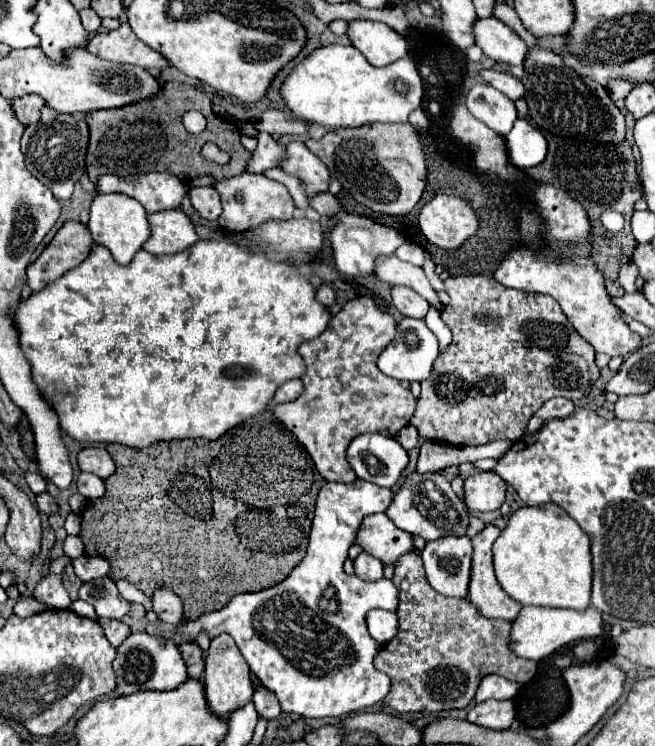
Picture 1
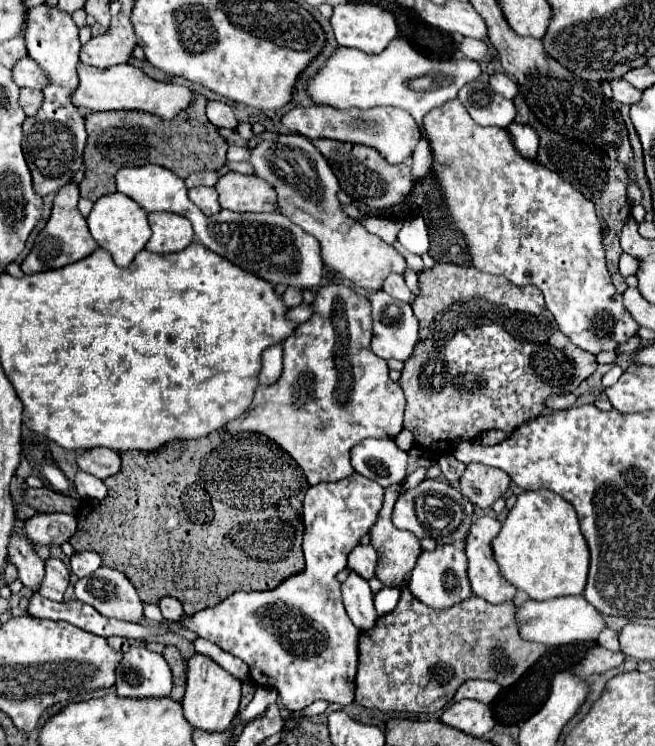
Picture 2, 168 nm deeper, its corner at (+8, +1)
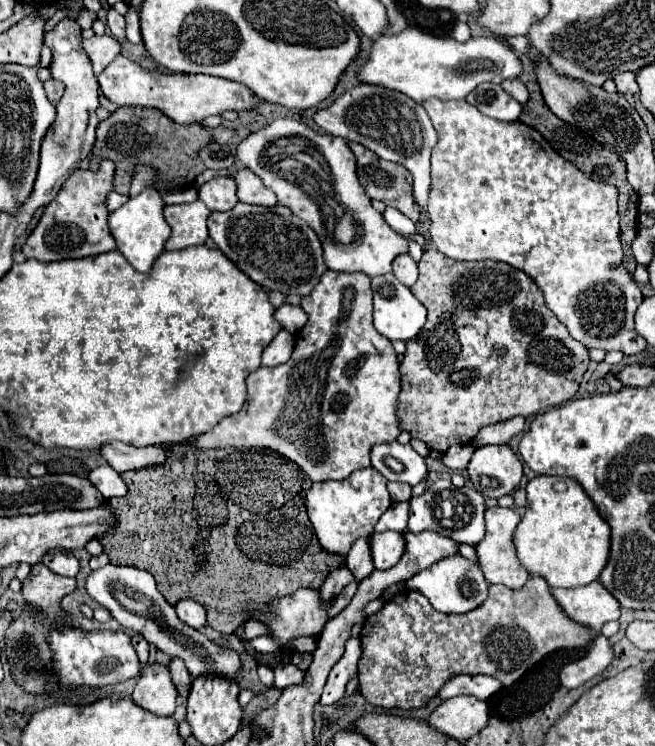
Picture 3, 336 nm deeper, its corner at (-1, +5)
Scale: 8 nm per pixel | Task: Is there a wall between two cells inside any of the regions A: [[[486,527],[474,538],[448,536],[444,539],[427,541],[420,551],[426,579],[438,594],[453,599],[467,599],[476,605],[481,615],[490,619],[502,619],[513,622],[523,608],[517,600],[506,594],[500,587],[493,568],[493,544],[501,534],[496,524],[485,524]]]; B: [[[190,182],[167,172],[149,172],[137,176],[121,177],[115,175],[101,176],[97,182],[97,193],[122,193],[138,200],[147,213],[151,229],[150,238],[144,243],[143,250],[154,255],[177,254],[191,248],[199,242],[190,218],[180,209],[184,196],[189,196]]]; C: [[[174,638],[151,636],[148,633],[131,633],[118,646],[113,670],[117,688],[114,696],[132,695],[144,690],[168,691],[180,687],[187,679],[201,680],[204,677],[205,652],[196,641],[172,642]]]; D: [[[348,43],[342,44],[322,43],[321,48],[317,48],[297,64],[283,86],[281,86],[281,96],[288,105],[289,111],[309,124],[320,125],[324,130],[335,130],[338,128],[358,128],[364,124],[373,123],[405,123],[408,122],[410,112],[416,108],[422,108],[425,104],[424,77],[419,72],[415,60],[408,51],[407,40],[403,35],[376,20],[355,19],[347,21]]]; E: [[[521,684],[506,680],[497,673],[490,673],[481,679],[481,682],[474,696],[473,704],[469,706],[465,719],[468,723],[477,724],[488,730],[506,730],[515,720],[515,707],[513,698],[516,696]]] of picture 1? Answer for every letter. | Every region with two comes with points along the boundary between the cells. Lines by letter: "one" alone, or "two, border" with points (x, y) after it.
A: two, border (471, 539), (472, 556), (470, 560), (467, 598)
B: two, border (179, 208), (173, 207), (147, 214)
C: two, border (178, 642), (177, 649), (183, 660), (184, 670), (188, 678)
D: two, border (347, 43), (353, 45), (376, 66), (381, 66), (403, 55), (408, 55)
E: two, border (512, 699), (488, 698), (473, 703)

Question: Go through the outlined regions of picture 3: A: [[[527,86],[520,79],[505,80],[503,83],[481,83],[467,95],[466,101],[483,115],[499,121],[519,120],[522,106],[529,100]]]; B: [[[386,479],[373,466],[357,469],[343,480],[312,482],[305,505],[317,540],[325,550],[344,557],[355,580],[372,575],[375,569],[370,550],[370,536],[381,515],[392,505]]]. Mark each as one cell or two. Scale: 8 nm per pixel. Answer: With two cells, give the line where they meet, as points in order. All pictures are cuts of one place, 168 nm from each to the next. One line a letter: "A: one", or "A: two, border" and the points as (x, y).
A: two, border (499, 85), (511, 96), (522, 105)
B: two, border (368, 537), (359, 537), (344, 557)

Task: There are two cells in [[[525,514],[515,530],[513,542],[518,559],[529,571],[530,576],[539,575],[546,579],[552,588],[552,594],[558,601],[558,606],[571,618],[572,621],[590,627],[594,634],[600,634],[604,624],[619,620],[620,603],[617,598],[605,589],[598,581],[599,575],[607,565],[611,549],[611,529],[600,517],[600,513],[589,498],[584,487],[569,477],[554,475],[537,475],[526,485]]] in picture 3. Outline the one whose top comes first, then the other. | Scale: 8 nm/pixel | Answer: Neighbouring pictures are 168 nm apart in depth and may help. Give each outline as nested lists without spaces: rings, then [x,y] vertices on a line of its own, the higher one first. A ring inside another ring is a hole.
[[[537,475],[536,477],[533,477],[533,479],[531,479],[531,481],[529,481],[526,485],[526,507],[524,508],[526,509],[525,514],[515,530],[513,542],[516,547],[518,559],[521,560],[521,564],[525,566],[526,571],[529,571],[530,576],[541,576],[546,579],[547,584],[549,584],[551,588],[575,588],[598,580],[599,575],[601,575],[603,568],[607,565],[609,560],[611,549],[611,529],[608,527],[605,519],[600,517],[600,513],[597,510],[595,503],[593,503],[591,498],[589,498],[589,495],[587,495],[584,487],[581,486],[576,479],[571,479],[569,477],[558,477],[554,475]]]
[[[598,580],[580,587],[552,588],[558,606],[572,621],[600,634],[604,624],[619,620],[620,603]]]

